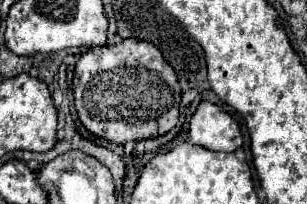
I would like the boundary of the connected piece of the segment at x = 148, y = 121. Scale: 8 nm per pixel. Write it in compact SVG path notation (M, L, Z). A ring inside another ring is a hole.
M137 38L89 48L75 64L75 108L83 126L117 144L165 134L177 124L181 88L157 46Z

